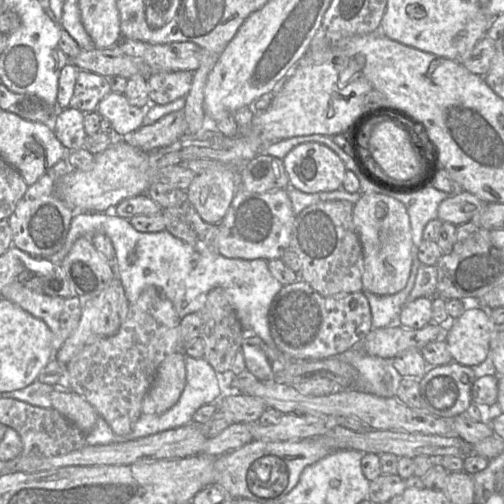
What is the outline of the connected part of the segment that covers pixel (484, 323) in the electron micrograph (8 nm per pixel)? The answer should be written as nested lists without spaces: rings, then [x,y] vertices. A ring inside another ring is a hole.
[[[469,305],[463,314],[447,324],[445,342],[448,345],[453,362],[464,366],[476,366],[481,364],[490,355],[490,343],[498,331],[489,316],[489,311],[477,305]]]

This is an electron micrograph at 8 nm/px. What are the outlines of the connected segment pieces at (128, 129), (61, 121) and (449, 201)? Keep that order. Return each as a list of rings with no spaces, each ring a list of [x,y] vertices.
[[[113,91],[99,102],[96,111],[112,123],[116,137],[126,137],[145,123],[146,109],[131,105],[124,94]]]
[[[74,106],[58,110],[51,127],[57,139],[67,151],[84,147],[86,132],[84,129],[84,112]]]
[[[468,191],[456,196],[449,196],[438,207],[438,219],[456,226],[470,222],[471,219],[483,210],[486,202]]]

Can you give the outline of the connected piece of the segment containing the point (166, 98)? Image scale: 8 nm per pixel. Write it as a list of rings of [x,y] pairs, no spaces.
[[[160,71],[148,78],[150,104],[165,105],[186,97],[193,81],[192,71]]]

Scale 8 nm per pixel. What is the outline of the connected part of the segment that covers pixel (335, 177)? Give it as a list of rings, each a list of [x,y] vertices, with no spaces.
[[[306,142],[294,147],[283,159],[289,187],[304,193],[331,192],[342,188],[346,167],[329,147]]]

